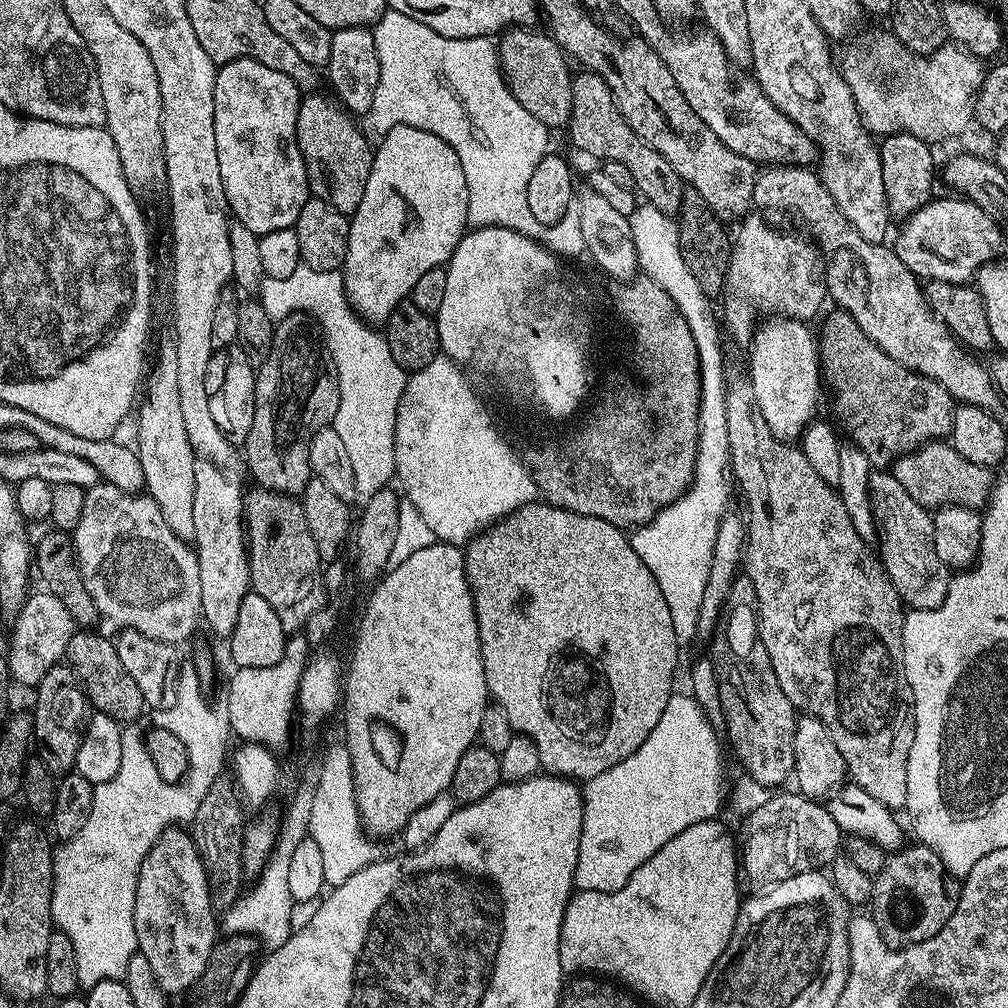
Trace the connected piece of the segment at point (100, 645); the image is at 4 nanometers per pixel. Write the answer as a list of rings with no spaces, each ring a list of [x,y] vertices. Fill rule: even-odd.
[[[78,630],[73,634],[68,643],[67,663],[76,673],[81,688],[88,696],[88,703],[95,711],[119,720],[121,725],[131,725],[136,722],[132,720],[146,712],[142,693],[119,661],[115,643],[98,633],[96,630]]]

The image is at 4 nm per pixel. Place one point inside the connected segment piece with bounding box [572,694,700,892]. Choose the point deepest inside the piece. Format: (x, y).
(630, 811)

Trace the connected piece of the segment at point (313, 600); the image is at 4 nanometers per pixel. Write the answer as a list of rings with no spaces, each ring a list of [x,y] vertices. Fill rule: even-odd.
[[[259,486],[253,489],[252,493],[244,496],[244,530],[248,546],[248,565],[252,578],[251,591],[262,594],[262,598],[266,598],[270,606],[274,606],[274,614],[278,614],[278,622],[282,622],[282,630],[285,634],[303,633],[310,614],[313,614],[324,600],[325,565],[318,554],[318,546],[314,546],[310,526],[306,526],[306,514],[299,499]]]

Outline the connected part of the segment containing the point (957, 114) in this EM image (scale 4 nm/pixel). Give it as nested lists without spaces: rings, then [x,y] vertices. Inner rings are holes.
[[[866,40],[850,45],[841,56],[838,56],[839,71],[850,86],[865,128],[876,134],[891,134],[903,130],[914,134],[914,138],[919,140],[935,142],[935,140],[948,140],[951,136],[958,135],[968,123],[970,125],[973,123],[976,91],[980,89],[986,71],[985,65],[980,65],[983,63],[977,57],[971,56],[955,43],[948,42],[937,52],[931,52],[920,59],[896,58],[892,62],[893,67],[886,64],[880,66],[876,64],[875,58]]]

